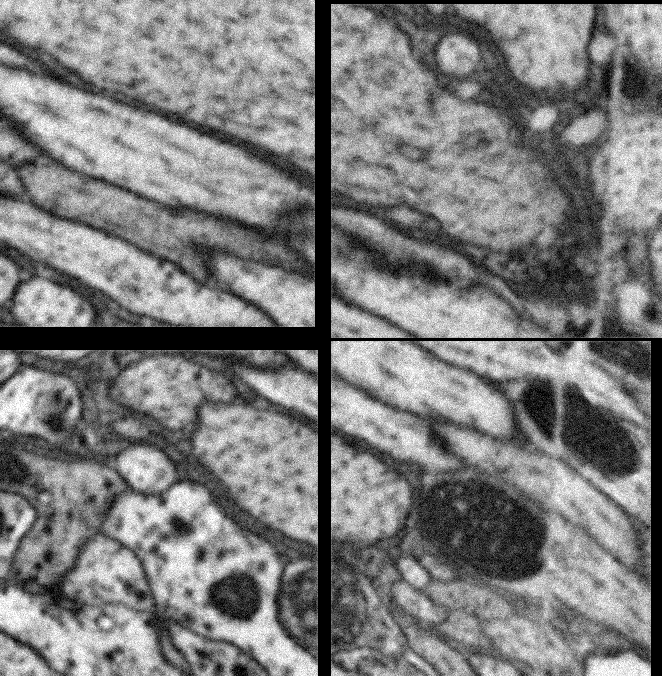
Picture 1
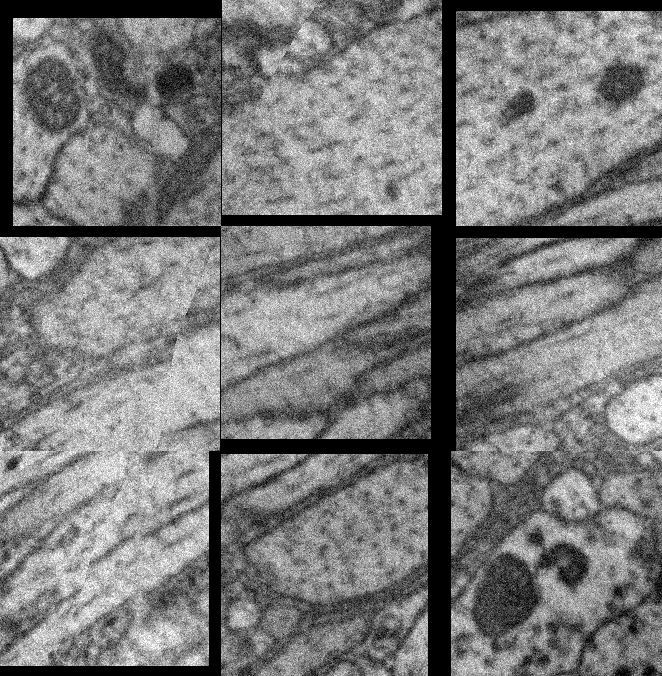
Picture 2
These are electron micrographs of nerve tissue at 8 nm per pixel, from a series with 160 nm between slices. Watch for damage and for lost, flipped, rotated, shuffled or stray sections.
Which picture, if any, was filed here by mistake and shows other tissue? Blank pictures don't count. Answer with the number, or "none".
none

